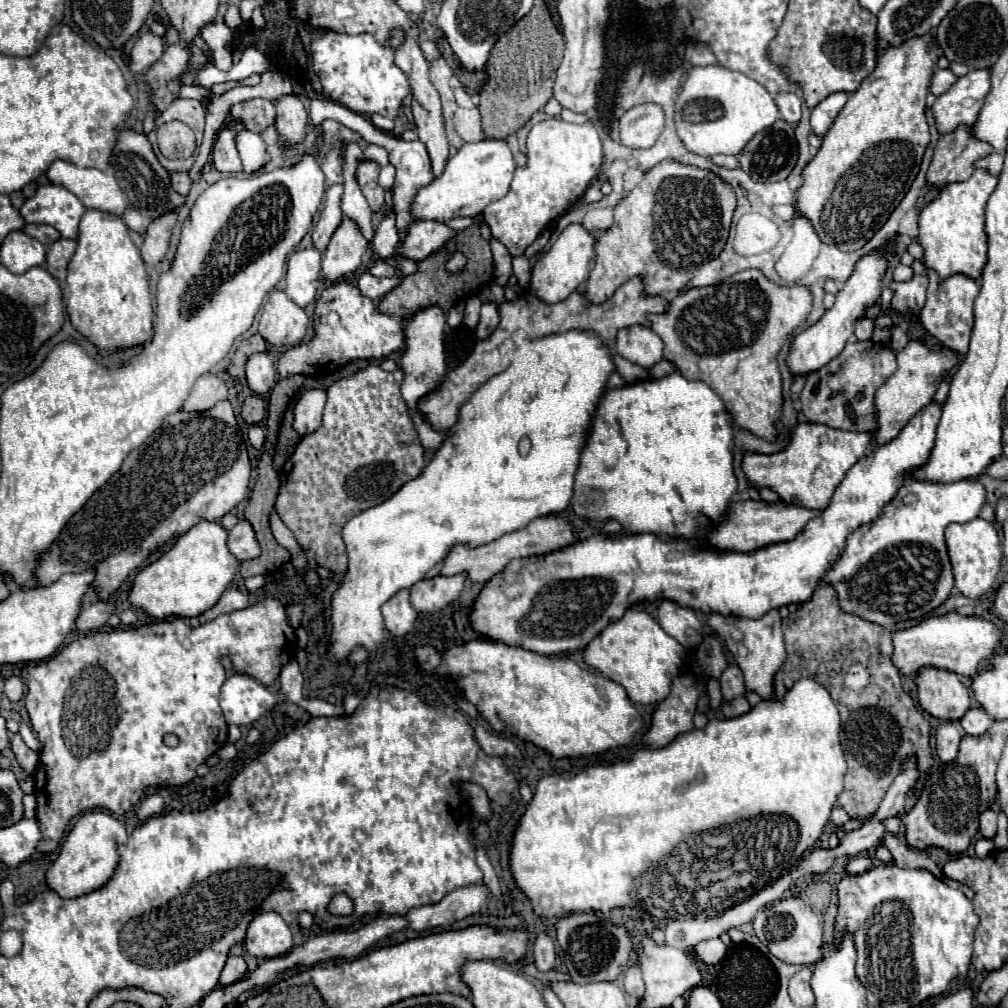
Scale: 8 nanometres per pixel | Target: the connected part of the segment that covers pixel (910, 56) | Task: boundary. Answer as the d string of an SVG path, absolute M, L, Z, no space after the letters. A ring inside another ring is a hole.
M930 33L912 37L898 47L886 47L876 69L848 97L848 103L832 123L830 131L824 135L820 151L804 169L804 185L798 189L796 197L796 209L812 221L818 237L824 243L834 241L840 251L860 249L886 223L892 209L896 209L896 205L908 193L914 177L918 175L924 149L930 143L930 129L924 115L926 95L930 93L930 79L940 57L942 47Z

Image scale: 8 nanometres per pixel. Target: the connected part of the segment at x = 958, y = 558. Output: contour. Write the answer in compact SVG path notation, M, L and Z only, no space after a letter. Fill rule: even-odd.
M980 517L968 521L968 523L952 523L946 529L946 545L948 545L948 555L950 563L954 569L954 579L956 587L960 589L962 595L976 599L984 595L996 581L996 575L1000 571L1002 563L1002 547L1000 547L1000 535L994 525L994 521L984 521Z

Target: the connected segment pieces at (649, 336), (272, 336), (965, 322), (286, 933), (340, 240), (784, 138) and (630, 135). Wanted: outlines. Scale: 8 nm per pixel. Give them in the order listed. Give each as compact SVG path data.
M632 325L622 329L616 339L618 355L646 369L650 369L664 357L662 349L664 349L662 339L650 327L642 325Z
M272 291L262 309L258 333L272 345L298 345L308 327L308 315L284 291Z
M914 261L912 269L914 269L914 273L922 273L922 275L926 275L930 279L928 301L920 309L918 321L940 343L944 343L952 351L964 355L968 351L968 343L970 343L970 335L972 335L972 325L974 325L974 299L976 299L976 295L980 291L978 281L972 279L972 277L966 277L962 273L956 273L956 275L946 277L944 281L938 281L938 273L934 273L934 269L928 269L922 261Z
M270 911L270 913L260 913L252 919L244 947L254 957L272 959L286 955L294 947L294 941L284 919L278 913Z
M344 217L342 225L334 231L326 253L322 257L322 271L328 281L338 281L346 273L354 273L364 253L368 251L368 239L362 235L354 219Z
M776 121L772 127L756 133L738 153L740 167L754 181L780 181L790 175L798 159L798 143L794 127Z
M642 103L628 109L618 121L620 143L630 149L648 149L664 129L664 111L656 103Z

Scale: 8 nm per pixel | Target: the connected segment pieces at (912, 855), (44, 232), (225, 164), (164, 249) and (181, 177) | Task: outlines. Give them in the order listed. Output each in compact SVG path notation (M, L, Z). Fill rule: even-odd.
M884 833L882 845L892 853L896 867L900 867L900 869L928 869L934 877L938 877L938 879L942 877L940 867L928 855L924 855L918 849L910 849L900 837L896 837L892 833Z
M24 225L22 229L26 235L42 241L42 245L52 245L56 239L60 239L60 233L52 225Z
M230 119L218 133L212 147L212 163L222 173L238 173L242 171L242 161L236 149L236 135L244 131L246 125L238 119Z
M170 211L162 217L158 217L150 227L148 227L148 233L146 233L146 239L140 247L140 253L142 253L142 259L146 265L158 265L164 255L168 253L168 247L170 247L170 235L172 235L172 229L176 225L176 211Z
M170 173L170 177L172 177L172 187L174 187L178 193L188 195L188 191L190 191L190 187L192 187L190 177L188 177L186 173Z

